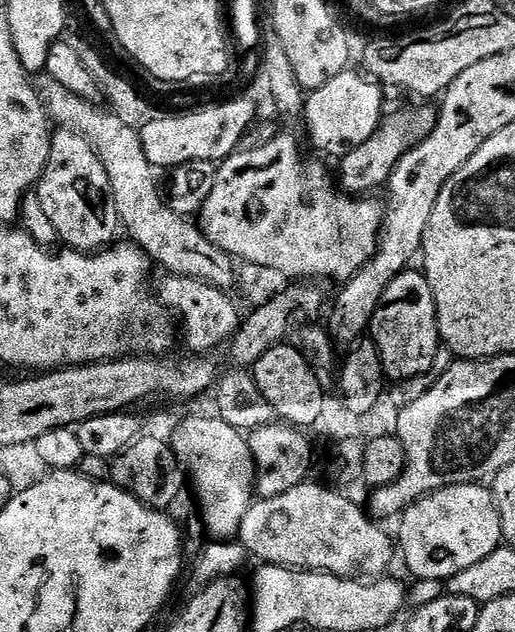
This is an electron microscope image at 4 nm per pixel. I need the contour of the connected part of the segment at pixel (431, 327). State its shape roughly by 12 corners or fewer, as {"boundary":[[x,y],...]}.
{"boundary":[[415,268],[385,288],[369,330],[392,383],[432,373],[437,304]]}

